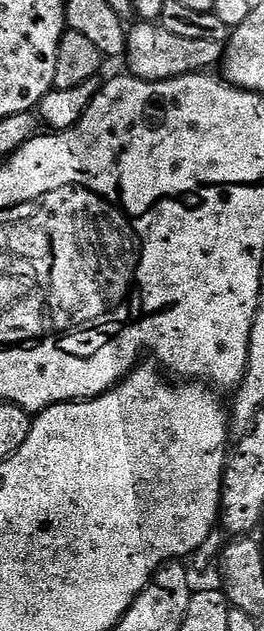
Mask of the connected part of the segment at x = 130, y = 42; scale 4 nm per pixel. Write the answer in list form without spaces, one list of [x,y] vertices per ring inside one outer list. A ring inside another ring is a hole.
[[[138,21],[136,25],[127,34],[127,70],[134,78],[158,82],[184,74],[200,74],[212,71],[213,65],[222,61],[223,46],[215,40],[190,40],[184,36],[171,36],[171,32],[152,22]]]

